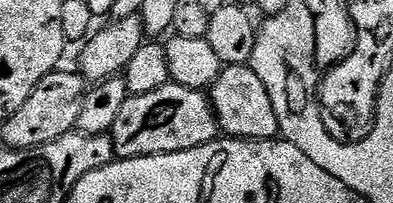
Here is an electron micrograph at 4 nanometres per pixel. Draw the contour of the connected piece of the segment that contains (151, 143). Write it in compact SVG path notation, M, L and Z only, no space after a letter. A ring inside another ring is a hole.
M174 83L163 84L150 94L129 95L110 131L115 155L121 160L135 156L157 156L171 152L194 150L217 139L218 125L211 99Z

